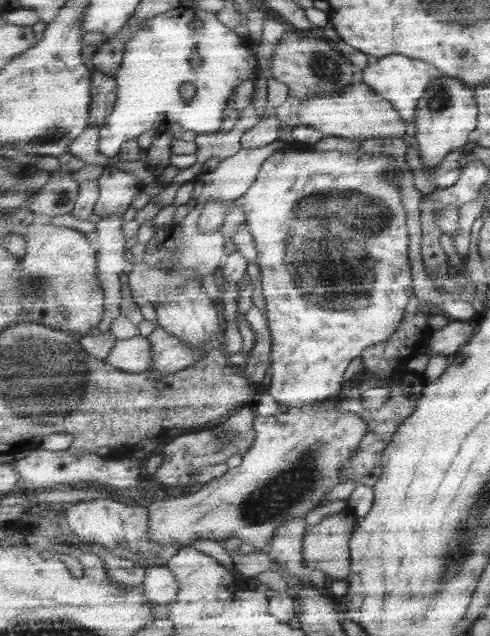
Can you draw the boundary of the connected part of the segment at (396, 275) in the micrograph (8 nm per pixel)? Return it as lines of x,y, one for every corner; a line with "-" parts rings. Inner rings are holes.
295,146
277,150
265,160
255,184
233,206
211,200
203,208
199,228
205,234
221,230
231,208
243,210
247,216
251,236
259,250
257,262
263,274
259,290
265,296
265,314
273,336
273,378
269,394
279,406
305,408
339,396
347,388
343,386
343,374
351,360
363,356
361,352
367,348
387,342
403,324
413,298
413,276
399,178
397,162
383,154
307,152
-
387,168
393,170
391,178
387,178

